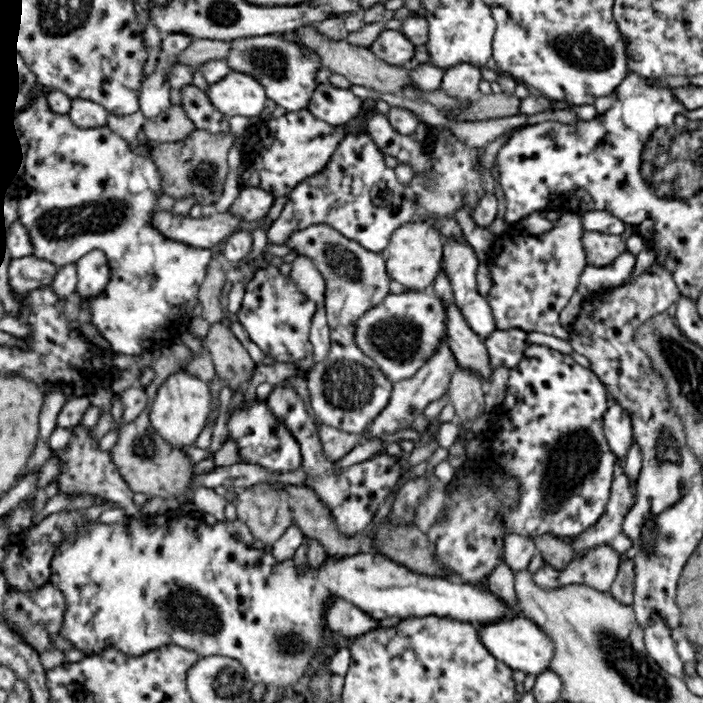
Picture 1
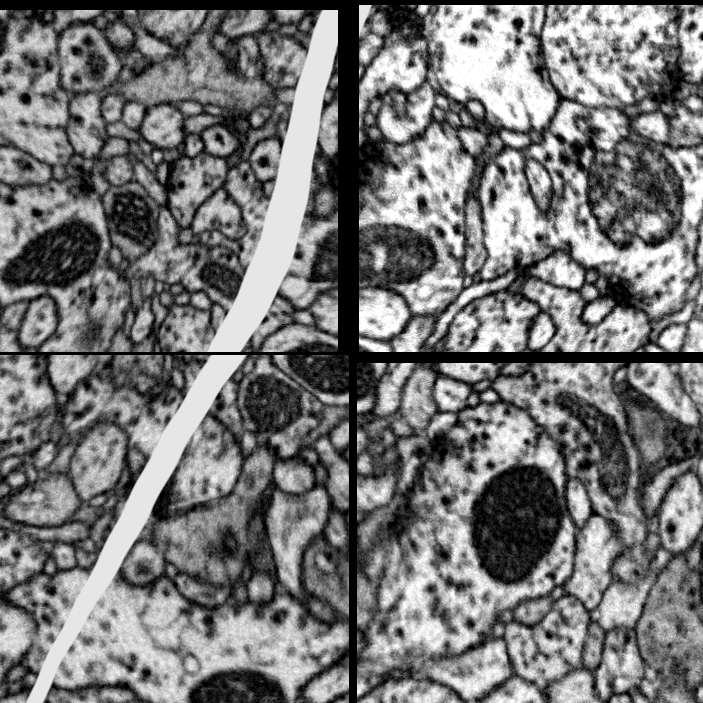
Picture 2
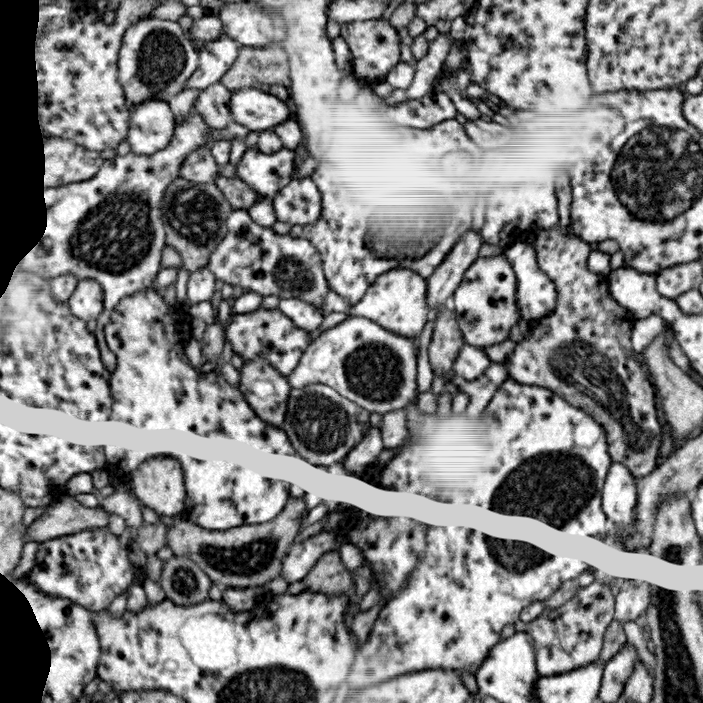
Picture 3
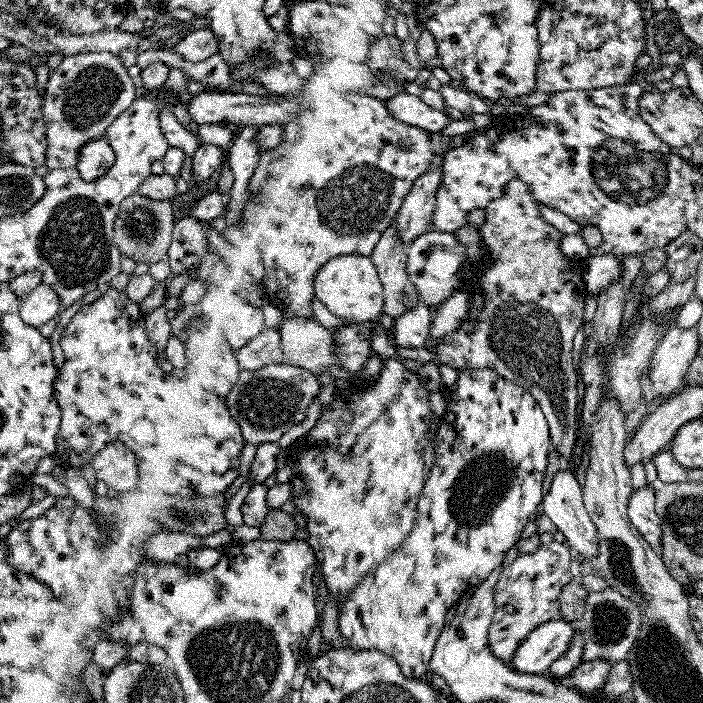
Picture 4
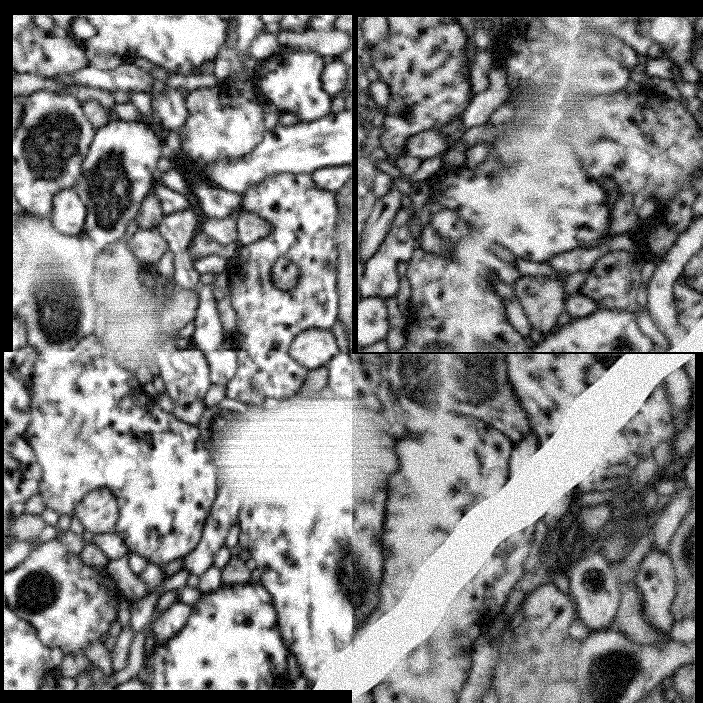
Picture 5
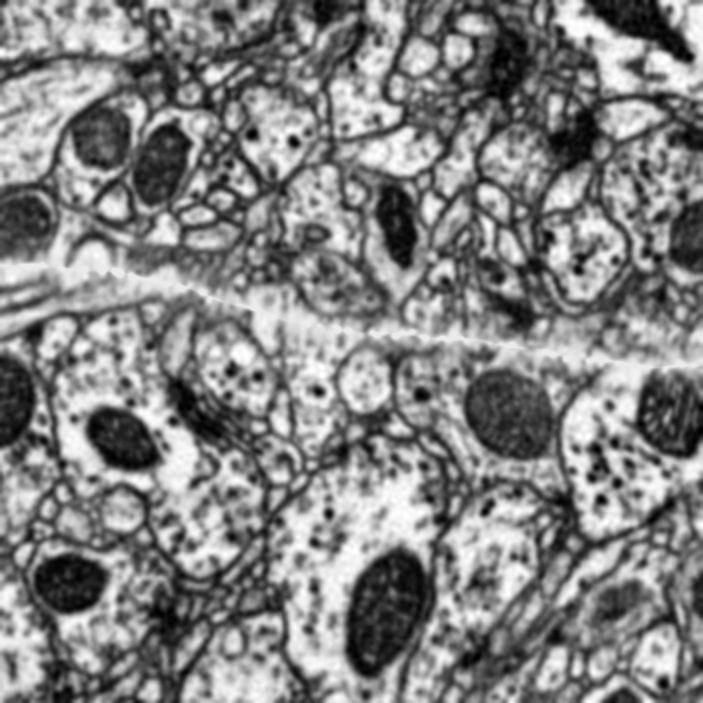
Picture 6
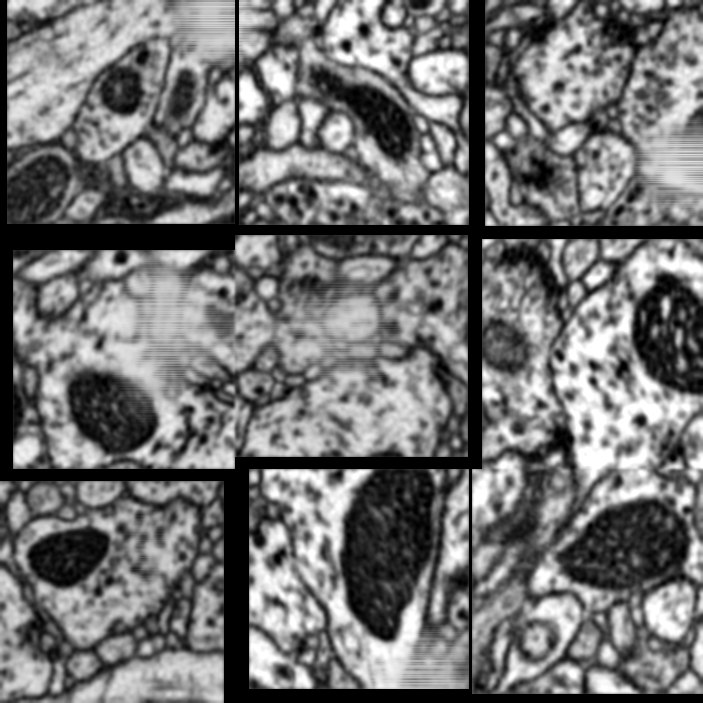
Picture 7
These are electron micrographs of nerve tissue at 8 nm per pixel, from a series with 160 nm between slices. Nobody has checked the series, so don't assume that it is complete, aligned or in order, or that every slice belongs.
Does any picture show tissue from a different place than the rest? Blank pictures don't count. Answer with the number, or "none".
none

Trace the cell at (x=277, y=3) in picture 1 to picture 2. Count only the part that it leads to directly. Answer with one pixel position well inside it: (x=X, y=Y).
(x=249, y=15)

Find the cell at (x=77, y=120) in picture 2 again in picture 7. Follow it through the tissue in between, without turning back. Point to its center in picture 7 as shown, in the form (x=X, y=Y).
(x=143, y=166)

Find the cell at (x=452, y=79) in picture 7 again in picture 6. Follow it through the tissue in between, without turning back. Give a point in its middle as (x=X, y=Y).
(x=405, y=152)

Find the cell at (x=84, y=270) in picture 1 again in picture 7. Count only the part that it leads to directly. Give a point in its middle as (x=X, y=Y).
(x=55, y=297)

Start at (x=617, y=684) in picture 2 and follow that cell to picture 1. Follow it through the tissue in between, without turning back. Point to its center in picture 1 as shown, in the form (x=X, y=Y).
(x=669, y=476)

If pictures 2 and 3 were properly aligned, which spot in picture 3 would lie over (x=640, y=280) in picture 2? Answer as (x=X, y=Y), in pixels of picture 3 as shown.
(x=656, y=252)

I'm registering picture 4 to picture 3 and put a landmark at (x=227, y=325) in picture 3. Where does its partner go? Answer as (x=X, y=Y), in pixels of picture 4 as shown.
(x=170, y=328)

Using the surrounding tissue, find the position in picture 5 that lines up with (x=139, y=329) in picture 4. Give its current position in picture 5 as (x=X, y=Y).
(x=112, y=363)

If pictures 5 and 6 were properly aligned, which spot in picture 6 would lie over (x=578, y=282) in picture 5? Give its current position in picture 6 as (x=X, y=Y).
(x=610, y=332)

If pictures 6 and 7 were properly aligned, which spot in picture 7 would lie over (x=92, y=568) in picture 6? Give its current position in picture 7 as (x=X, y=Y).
(x=74, y=542)

